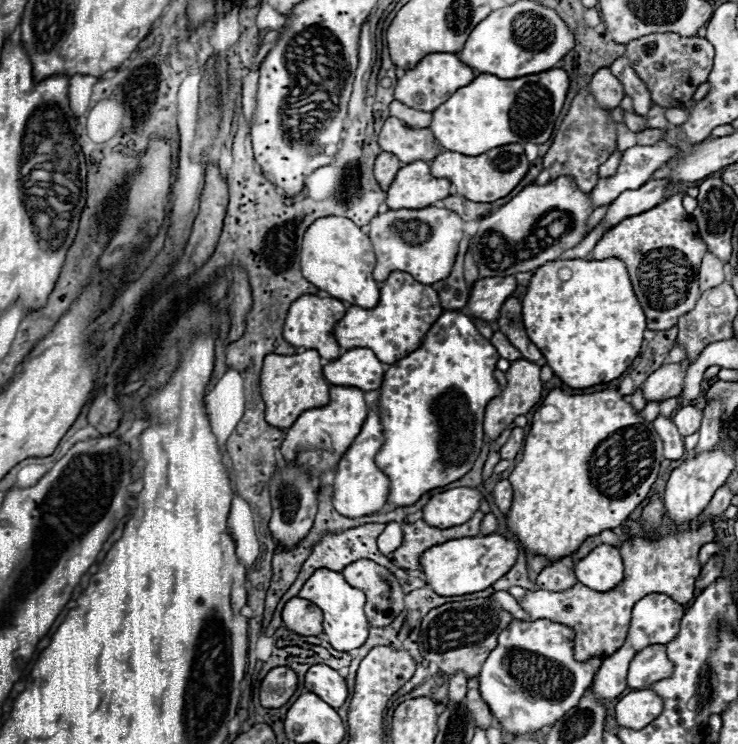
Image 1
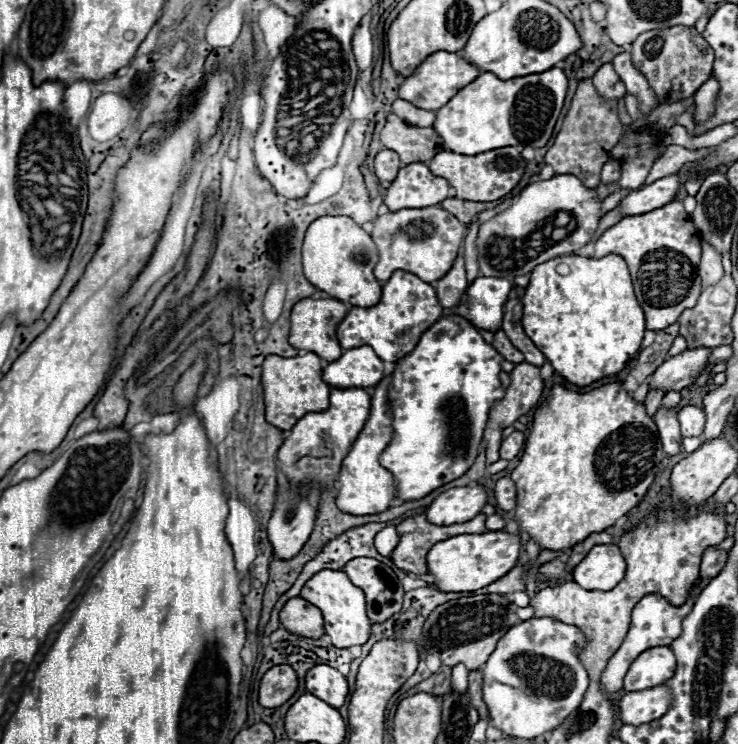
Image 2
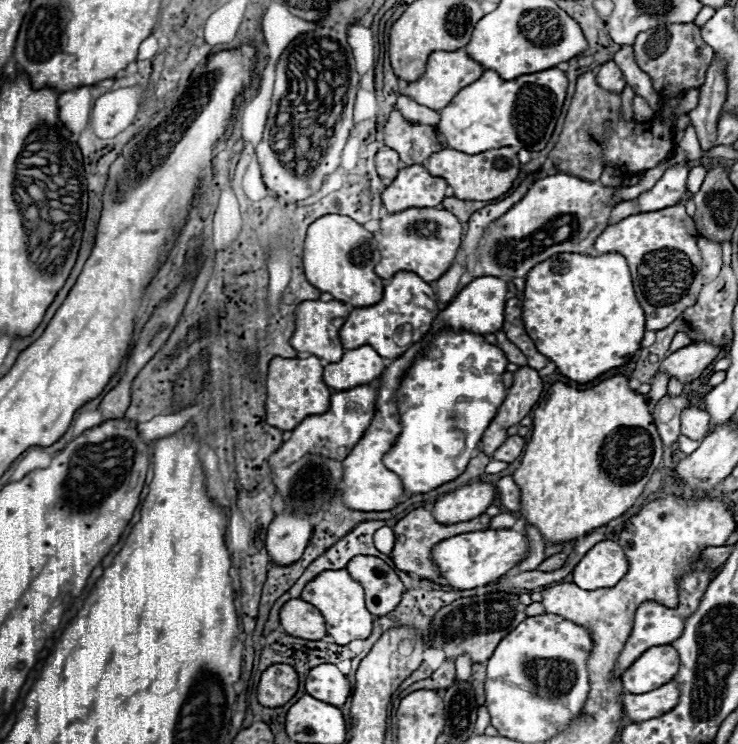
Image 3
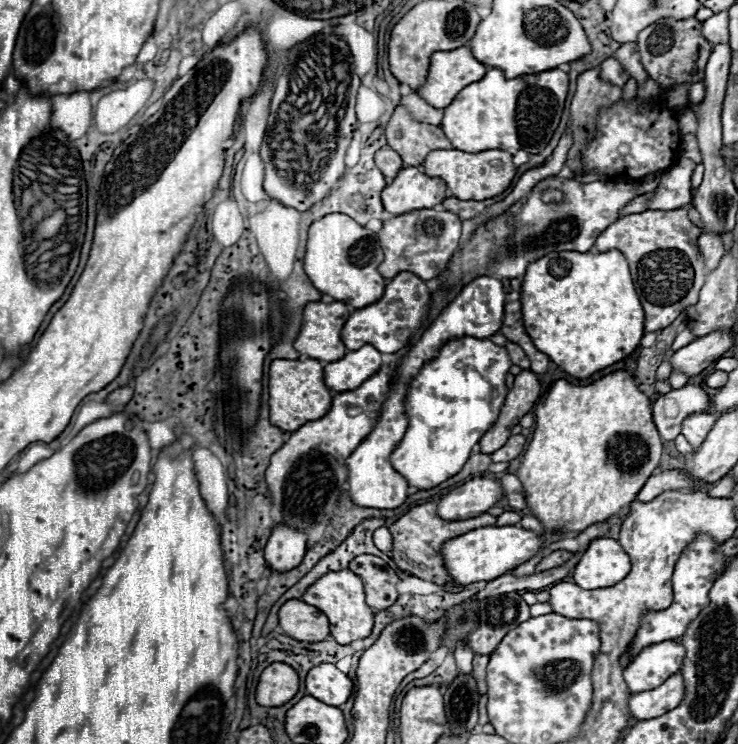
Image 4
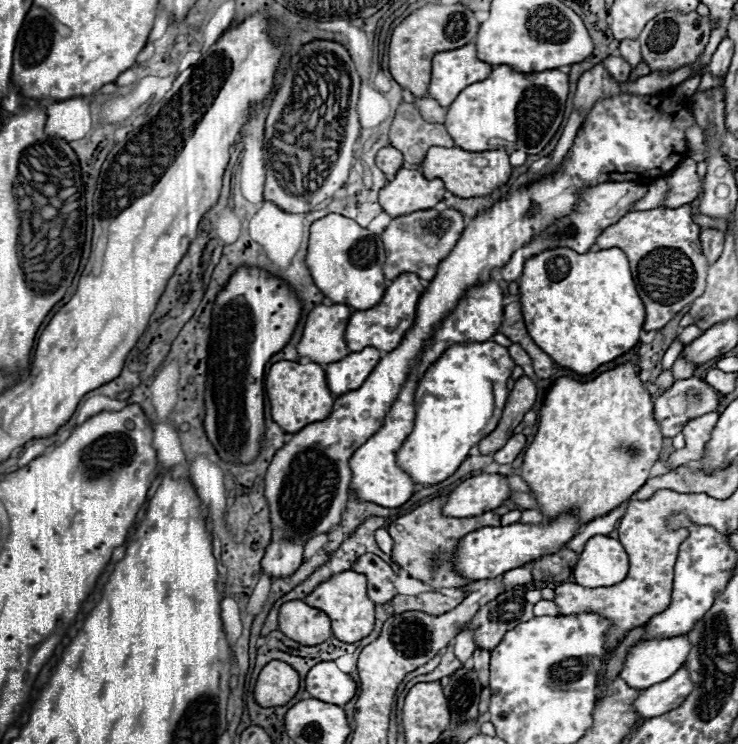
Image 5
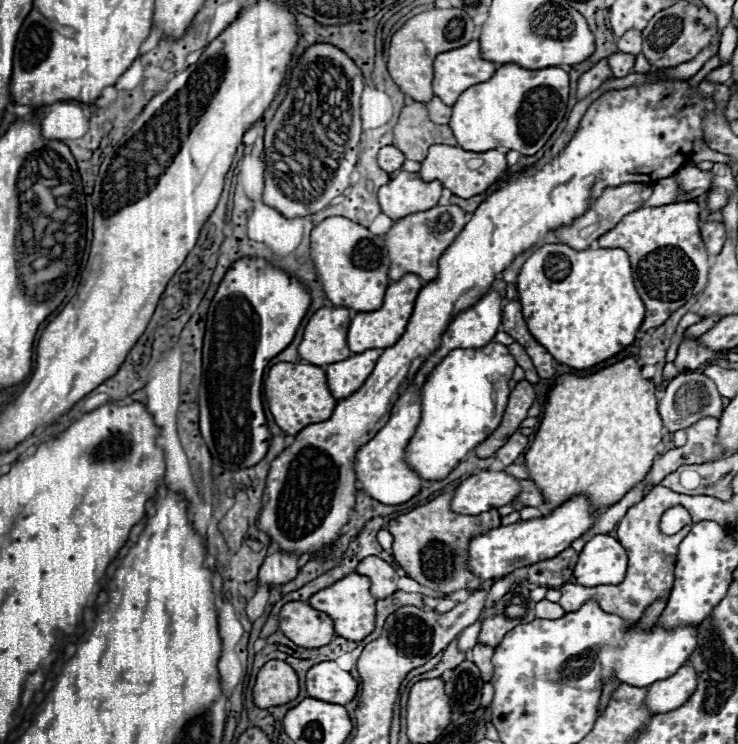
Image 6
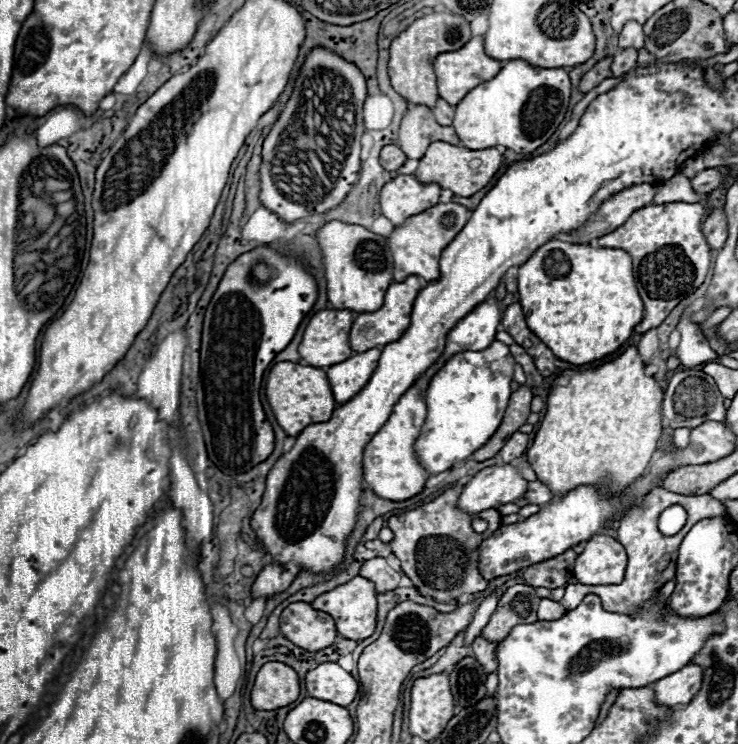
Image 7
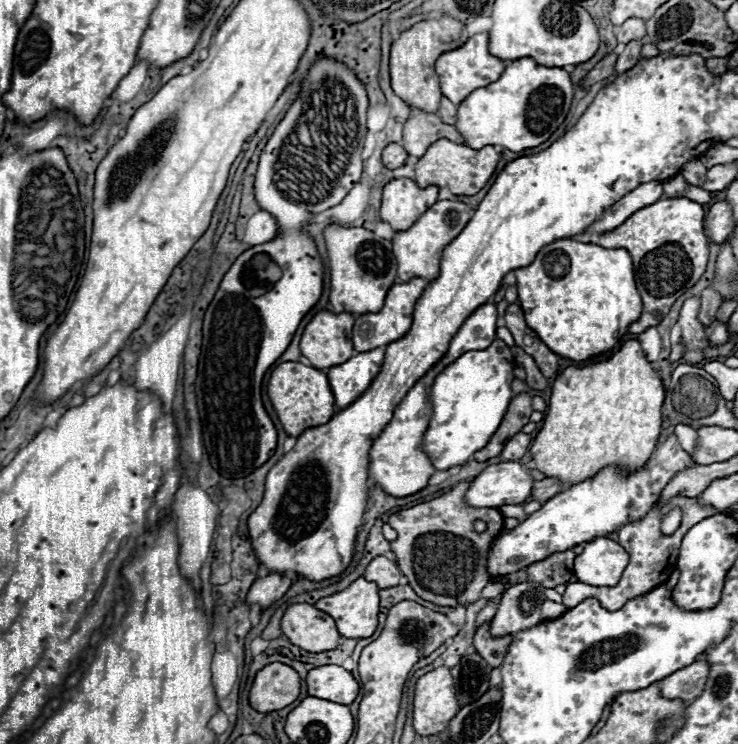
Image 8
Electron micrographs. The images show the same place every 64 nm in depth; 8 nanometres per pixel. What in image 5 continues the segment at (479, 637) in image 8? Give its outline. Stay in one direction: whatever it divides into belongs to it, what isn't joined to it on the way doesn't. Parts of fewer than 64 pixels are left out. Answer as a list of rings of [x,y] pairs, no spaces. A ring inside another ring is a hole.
[[[476,650],[472,654],[472,662],[474,662],[474,670],[478,674],[478,680],[482,684],[482,688],[488,686],[488,664],[490,664],[490,652],[488,650]]]

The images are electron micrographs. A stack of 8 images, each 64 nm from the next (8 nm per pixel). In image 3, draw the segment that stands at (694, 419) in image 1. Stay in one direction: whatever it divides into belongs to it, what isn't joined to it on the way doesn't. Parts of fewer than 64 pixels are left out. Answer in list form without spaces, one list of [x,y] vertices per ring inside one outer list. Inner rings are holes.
[[[686,408],[682,412],[682,434],[692,440],[702,440],[708,434],[710,416],[702,408]]]

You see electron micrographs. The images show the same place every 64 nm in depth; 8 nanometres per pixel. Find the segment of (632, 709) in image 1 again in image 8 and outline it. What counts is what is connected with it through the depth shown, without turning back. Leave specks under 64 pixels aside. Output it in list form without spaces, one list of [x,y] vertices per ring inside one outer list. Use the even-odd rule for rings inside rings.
[[[702,660],[690,664],[682,670],[676,670],[674,674],[660,680],[660,694],[668,700],[692,702],[702,692],[708,670],[710,670],[710,666],[706,666],[706,662],[702,662]]]

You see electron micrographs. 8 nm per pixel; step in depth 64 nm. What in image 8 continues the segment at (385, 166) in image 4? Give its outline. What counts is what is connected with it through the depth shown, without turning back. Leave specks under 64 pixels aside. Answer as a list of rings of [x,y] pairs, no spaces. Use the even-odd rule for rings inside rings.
[[[388,144],[384,148],[384,152],[382,152],[382,162],[390,170],[396,170],[396,168],[404,166],[406,158],[408,158],[408,154],[406,154],[406,150],[400,144]]]

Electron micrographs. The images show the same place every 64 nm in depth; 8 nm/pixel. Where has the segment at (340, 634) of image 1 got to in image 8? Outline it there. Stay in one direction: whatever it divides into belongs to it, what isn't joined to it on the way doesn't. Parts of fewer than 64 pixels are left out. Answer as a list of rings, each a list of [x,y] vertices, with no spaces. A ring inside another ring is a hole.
[[[364,578],[354,580],[348,588],[320,598],[314,606],[326,610],[336,620],[338,632],[344,638],[368,638],[378,626],[378,588]]]

